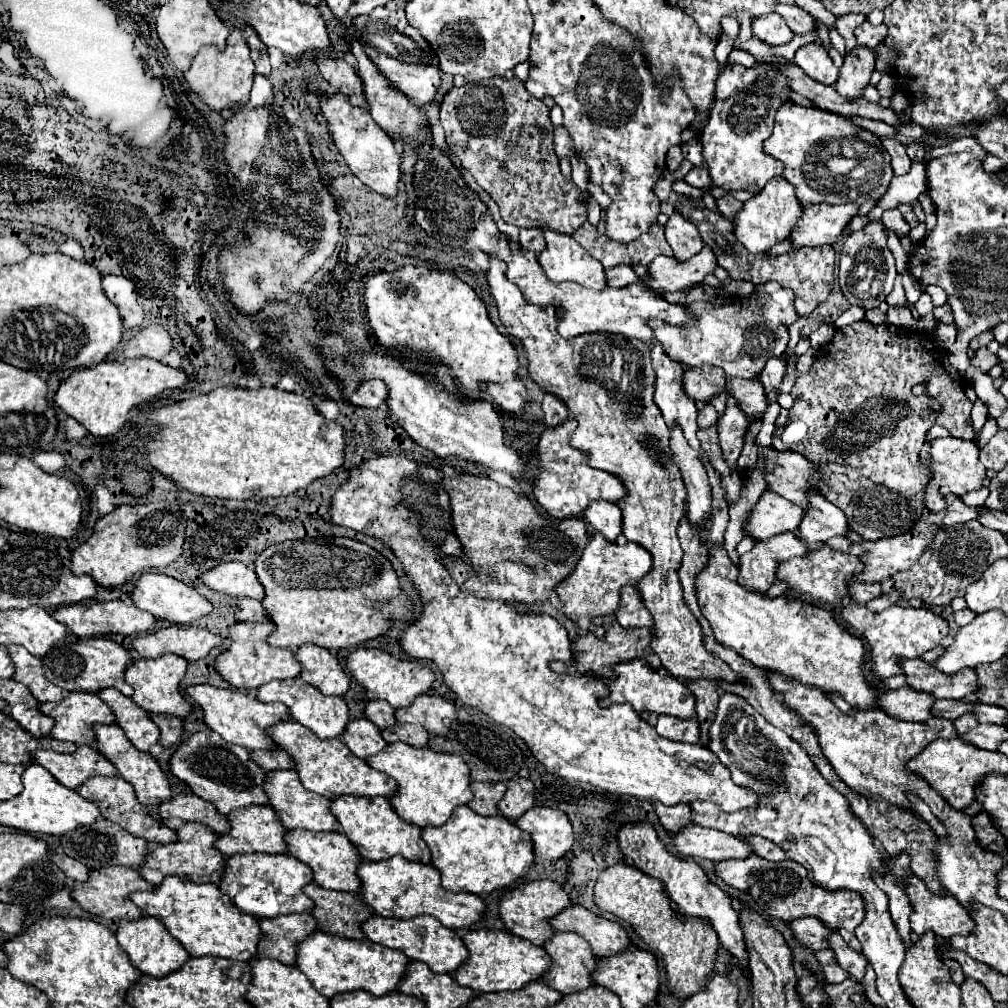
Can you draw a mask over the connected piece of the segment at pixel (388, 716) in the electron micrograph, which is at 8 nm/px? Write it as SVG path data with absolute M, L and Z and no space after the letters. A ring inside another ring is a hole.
M371 700L365 708L365 714L381 730L389 728L389 726L395 726L395 722L397 722L395 720L395 708L391 704L387 704L385 700Z

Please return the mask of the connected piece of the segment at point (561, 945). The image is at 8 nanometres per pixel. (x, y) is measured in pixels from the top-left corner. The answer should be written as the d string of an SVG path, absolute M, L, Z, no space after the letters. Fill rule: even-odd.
M557 932L543 948L553 958L553 966L543 974L549 988L561 994L573 994L593 986L591 972L597 968L599 958L595 958L591 946L579 934Z

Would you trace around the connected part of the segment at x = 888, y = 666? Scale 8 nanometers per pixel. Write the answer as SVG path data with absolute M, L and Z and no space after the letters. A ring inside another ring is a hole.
M845 602L843 604L843 620L849 622L855 628L855 634L867 642L869 646L869 662L871 670L881 676L899 676L903 674L903 668L899 668L899 660L903 658L919 658L923 652L927 652L934 647L940 646L941 641L949 634L949 624L945 618L939 614L921 608L901 608L901 606L889 606L883 612L871 612L867 606L857 604L857 602Z

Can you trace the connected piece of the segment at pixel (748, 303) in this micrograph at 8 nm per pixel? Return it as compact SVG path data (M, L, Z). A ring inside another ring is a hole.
M767 282L755 288L755 292L749 298L735 298L733 302L727 302L723 306L713 306L711 302L695 302L689 306L691 312L699 316L699 322L695 326L671 326L661 320L649 320L649 326L655 332L655 338L663 344L665 352L671 360L677 360L687 366L717 366L723 368L729 376L739 378L759 378L759 372L763 372L765 362L771 356L779 356L787 352L787 340L789 332L787 326L791 324L787 314L781 320L777 320L771 310L795 310L793 306L793 292L789 288L783 288L775 282Z

